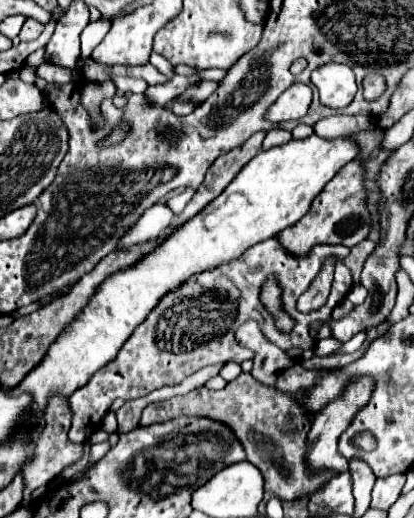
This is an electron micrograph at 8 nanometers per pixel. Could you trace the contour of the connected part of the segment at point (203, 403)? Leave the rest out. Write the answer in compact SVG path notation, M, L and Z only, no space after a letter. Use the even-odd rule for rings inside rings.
M241 373L221 391L197 387L187 395L171 397L165 403L149 403L143 409L141 425L167 421L181 413L207 415L211 419L225 421L245 447L247 461L253 463L265 477L265 489L275 493L279 499L295 499L299 495L309 495L313 489L317 489L333 477L333 473L305 473L305 435L309 431L309 417L303 413L297 401L261 385L251 377L251 373Z

